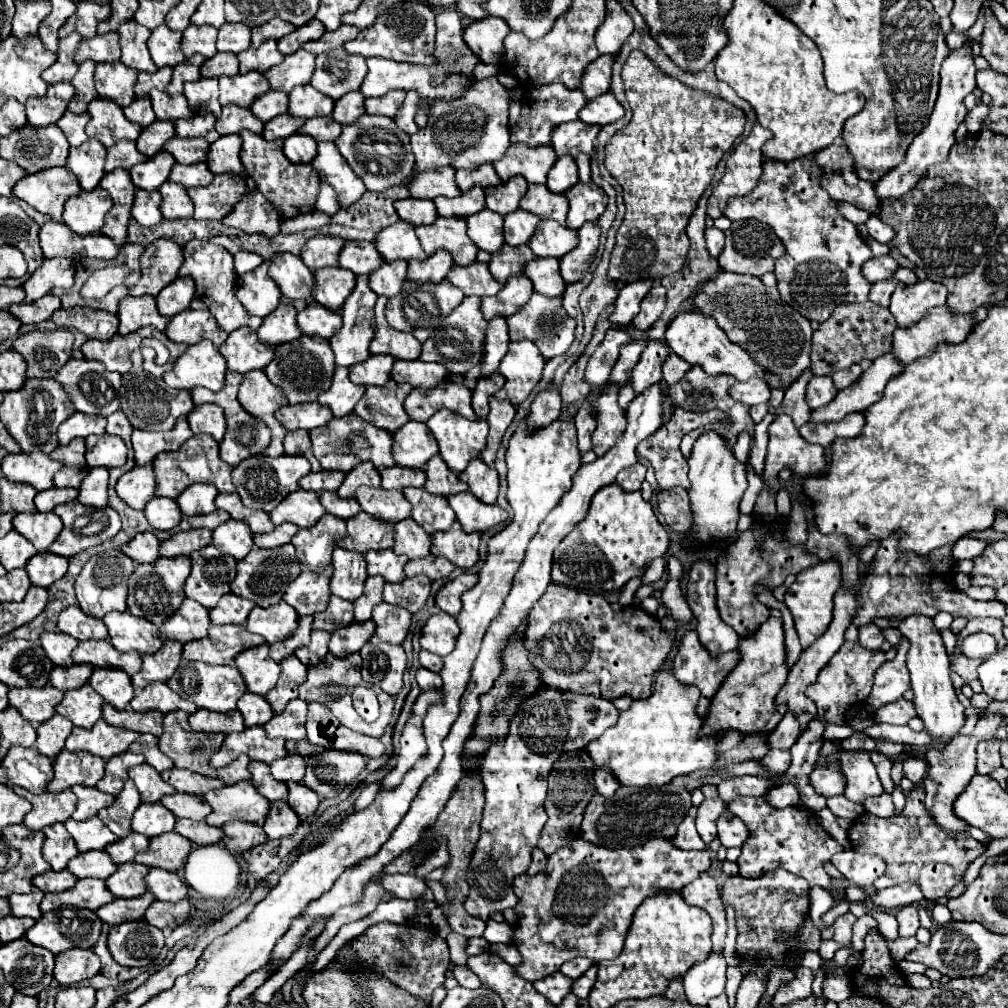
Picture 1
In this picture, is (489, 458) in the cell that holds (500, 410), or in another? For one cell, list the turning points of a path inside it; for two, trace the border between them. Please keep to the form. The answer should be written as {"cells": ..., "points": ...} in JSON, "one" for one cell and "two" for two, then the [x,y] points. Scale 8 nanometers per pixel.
{"cells":"one","points":[[495,434]]}

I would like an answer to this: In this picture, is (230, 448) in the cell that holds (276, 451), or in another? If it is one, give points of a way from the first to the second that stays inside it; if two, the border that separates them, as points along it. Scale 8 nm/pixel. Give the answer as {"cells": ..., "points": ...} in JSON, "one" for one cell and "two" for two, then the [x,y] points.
{"cells":"two","points":[[243,374],[244,379],[238,390],[239,403],[241,403],[247,413],[261,420],[271,432],[271,440],[264,454]]}

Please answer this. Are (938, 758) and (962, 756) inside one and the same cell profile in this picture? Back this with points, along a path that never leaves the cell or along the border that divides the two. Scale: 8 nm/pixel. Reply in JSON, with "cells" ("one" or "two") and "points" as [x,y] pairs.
{"cells":"one","points":[[951,761]]}

